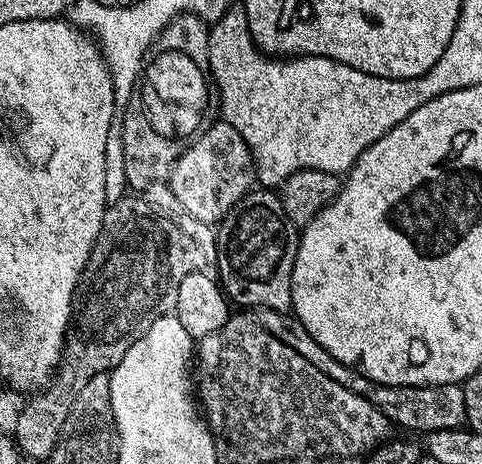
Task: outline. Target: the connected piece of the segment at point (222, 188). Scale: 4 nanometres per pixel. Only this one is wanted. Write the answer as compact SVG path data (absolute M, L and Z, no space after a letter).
M216 121L212 127L201 131L180 155L172 167L170 186L190 217L203 225L216 225L242 196L253 190L257 179L252 150L238 129L223 121Z

